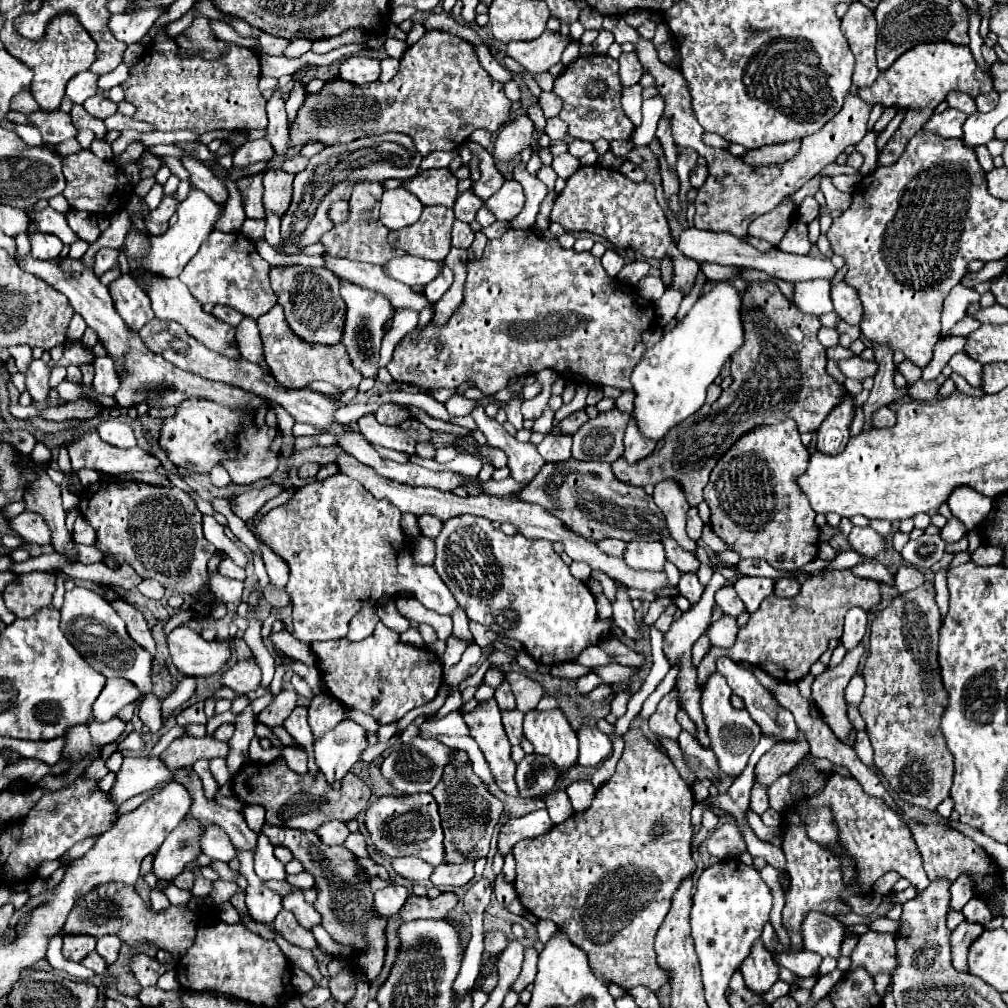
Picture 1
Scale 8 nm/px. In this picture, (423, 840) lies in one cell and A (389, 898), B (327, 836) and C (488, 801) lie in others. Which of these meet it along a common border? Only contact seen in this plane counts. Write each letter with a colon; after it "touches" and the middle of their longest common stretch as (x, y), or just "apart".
A: apart
B: apart
C: touches (441, 824)

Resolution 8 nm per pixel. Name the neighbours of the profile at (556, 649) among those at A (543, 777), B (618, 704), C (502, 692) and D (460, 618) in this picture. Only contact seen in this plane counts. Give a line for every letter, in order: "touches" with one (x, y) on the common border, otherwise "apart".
A: apart
B: apart
C: apart
D: touches (465, 612)

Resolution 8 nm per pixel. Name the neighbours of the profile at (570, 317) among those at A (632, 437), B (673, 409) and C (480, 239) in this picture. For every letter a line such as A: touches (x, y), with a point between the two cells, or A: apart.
A: apart
B: touches (634, 367)
C: touches (481, 254)

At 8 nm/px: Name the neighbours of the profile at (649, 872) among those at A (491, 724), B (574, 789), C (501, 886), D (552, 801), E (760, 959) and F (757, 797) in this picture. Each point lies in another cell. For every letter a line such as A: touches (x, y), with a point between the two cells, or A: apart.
A: apart
B: touches (589, 806)
C: touches (515, 889)
D: touches (564, 820)
E: apart
F: apart

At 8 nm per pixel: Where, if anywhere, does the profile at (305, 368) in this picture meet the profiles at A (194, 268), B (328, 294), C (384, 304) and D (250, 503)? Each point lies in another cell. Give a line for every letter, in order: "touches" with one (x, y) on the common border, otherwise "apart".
A: touches (271, 308)
B: touches (299, 336)
C: touches (350, 360)
D: apart

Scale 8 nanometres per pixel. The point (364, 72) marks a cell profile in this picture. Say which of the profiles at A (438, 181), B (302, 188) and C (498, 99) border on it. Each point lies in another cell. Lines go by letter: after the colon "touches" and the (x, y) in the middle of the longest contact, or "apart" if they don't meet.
A: apart
B: apart
C: touches (356, 83)

